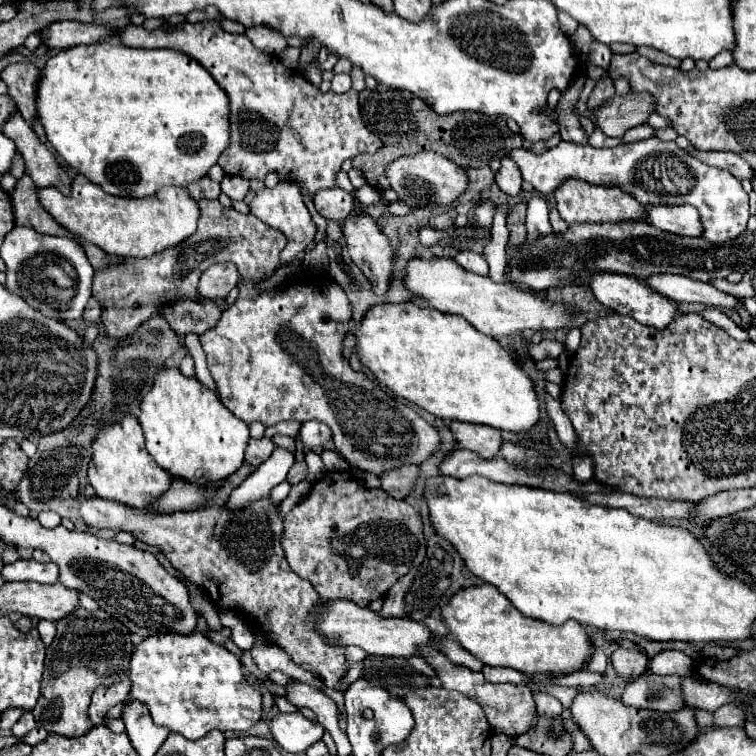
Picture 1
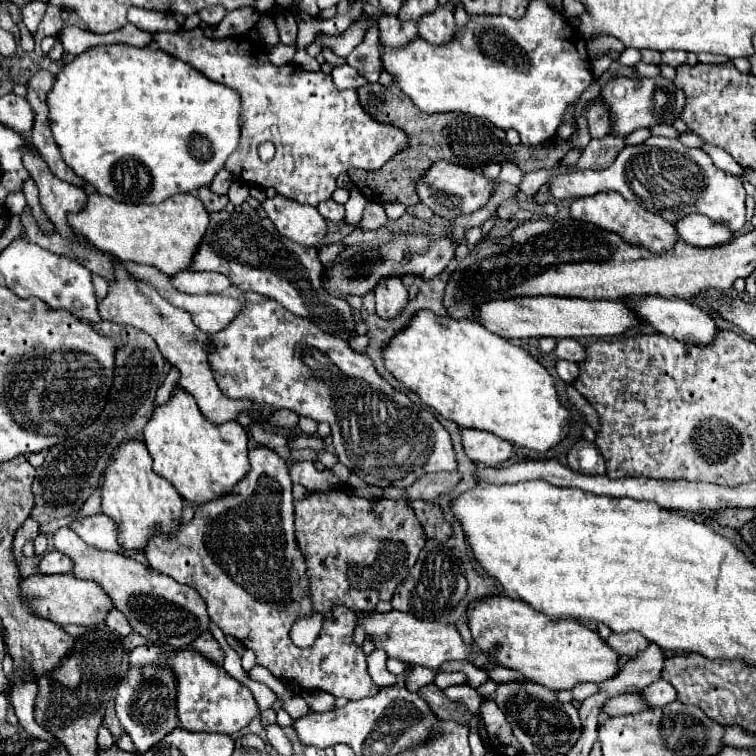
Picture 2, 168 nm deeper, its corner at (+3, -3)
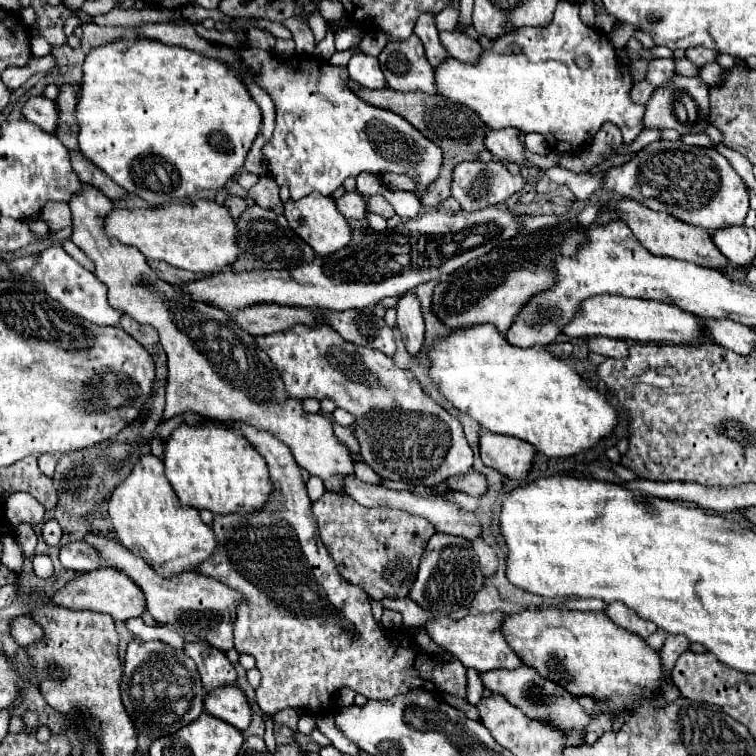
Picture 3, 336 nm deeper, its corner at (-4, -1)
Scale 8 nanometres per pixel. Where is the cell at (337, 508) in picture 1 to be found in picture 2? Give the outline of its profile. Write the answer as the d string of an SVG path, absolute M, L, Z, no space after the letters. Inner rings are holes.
M339 487L295 499L293 505L295 537L305 555L313 611L295 621L291 641L297 647L311 647L331 607L345 605L363 613L373 611L379 601L389 601L395 587L415 565L425 545L425 533L405 499L365 499L347 487Z

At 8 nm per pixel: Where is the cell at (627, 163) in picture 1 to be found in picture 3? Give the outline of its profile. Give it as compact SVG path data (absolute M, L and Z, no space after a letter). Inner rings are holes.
M656 141L638 151L638 155L620 167L606 171L604 187L642 205L664 211L684 223L708 231L742 225L748 213L748 193L744 181L716 149L692 147L682 141Z

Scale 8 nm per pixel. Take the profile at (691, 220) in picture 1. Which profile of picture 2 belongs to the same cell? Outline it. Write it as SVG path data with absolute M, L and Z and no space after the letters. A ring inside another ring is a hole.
M687 215L683 221L675 223L677 235L681 241L687 241L689 245L699 245L699 247L713 247L727 243L733 233L725 225L713 223L709 217L703 215Z

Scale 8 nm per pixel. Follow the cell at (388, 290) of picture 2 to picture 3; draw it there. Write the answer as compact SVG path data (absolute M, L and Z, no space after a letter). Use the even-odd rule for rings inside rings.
M402 295L398 305L398 329L402 333L402 341L410 355L418 355L424 343L424 319L420 311L420 301L416 295Z

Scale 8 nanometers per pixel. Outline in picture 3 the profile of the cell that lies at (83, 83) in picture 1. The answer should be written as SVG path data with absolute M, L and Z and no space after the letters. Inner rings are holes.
M136 39L128 47L106 43L92 49L84 61L84 79L76 107L80 151L114 183L148 203L180 201L200 189L220 189L244 165L262 127L262 111L242 79L222 61L196 51L164 45L156 39Z

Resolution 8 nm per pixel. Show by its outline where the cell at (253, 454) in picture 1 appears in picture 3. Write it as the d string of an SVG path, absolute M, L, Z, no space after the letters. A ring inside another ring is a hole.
M334 423L334 435L352 451L352 455L358 457L358 439L350 427L342 427L342 425Z

